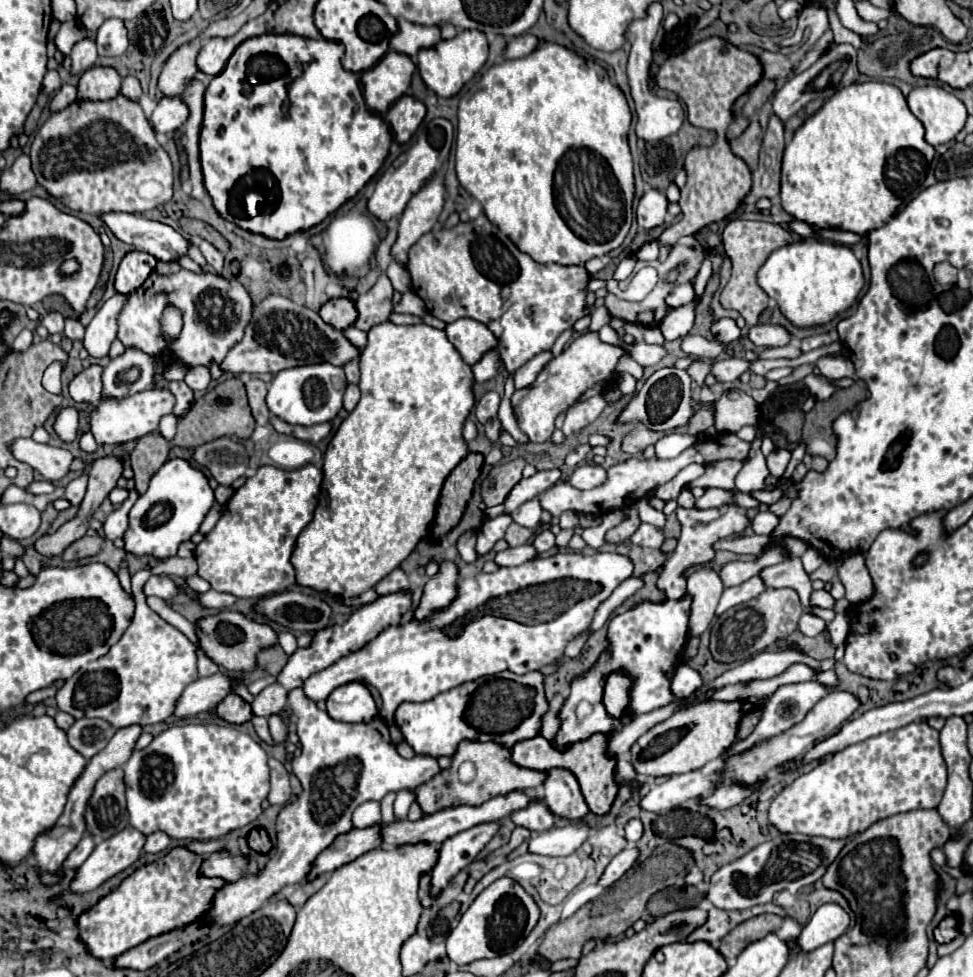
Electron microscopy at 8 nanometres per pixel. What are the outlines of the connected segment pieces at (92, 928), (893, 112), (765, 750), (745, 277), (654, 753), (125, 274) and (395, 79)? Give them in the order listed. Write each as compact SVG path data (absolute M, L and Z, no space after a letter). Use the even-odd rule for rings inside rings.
M173 848L163 862L151 862L127 876L117 890L101 898L89 912L79 916L79 938L85 942L87 950L95 958L115 960L123 952L153 936L203 918L211 910L215 892L219 892L225 884L223 878L207 878L199 872L203 860L203 856L195 856L187 848ZM101 918L111 918L111 922L99 922Z
M855 82L831 96L803 126L783 154L781 172L781 204L795 220L815 224L817 228L847 230L865 234L887 224L893 212L915 198L929 172L935 156L931 144L923 138L923 124L911 114L901 90L887 82Z
M845 690L829 692L825 698L821 698L821 700L813 706L813 710L805 716L803 722L795 724L793 728L785 730L783 734L779 734L779 736L775 736L775 738L769 738L769 740L757 744L755 748L747 750L747 752L741 754L741 756L729 758L729 760L725 762L725 770L727 770L729 778L735 780L735 782L745 782L745 784L753 784L753 782L757 782L757 780L765 780L771 770L775 770L777 766L785 764L787 760L793 760L793 758L801 756L813 742L823 740L823 738L831 736L835 730L839 730L839 728L843 726L843 722L847 722L847 720L853 716L853 712L855 712L857 708L859 708L859 698L857 698L855 694L845 692Z
M733 220L725 226L723 230L723 246L725 246L725 254L731 258L733 262L733 274L727 282L727 286L723 288L719 302L723 308L727 310L737 310L743 318L745 318L745 328L742 329L742 336L746 336L749 328L757 324L759 314L767 308L767 294L759 288L757 284L757 270L763 266L763 262L767 260L767 256L781 248L787 246L791 242L791 232L787 232L785 228L777 226L777 224L769 224L769 222L751 222L751 220Z
M711 700L711 702L697 702L689 708L683 708L675 712L671 718L667 718L665 722L655 724L631 746L635 772L647 778L659 778L659 776L685 774L703 768L707 762L719 758L737 740L739 720L741 720L741 702ZM673 730L681 730L683 736L679 736L673 746L667 746L663 736Z
M139 250L129 252L119 264L119 270L115 276L115 290L119 294L129 294L137 290L139 286L143 286L143 282L155 270L155 266L157 266L155 256Z
M387 52L383 60L361 74L367 106L377 114L385 114L387 108L407 92L413 72L415 64L407 56L399 52Z

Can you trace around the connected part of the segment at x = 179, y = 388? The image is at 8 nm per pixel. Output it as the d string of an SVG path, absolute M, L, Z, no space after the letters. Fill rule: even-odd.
M183 380L169 382L167 390L177 398L177 404L181 404L181 412L185 414L189 410L189 406L193 404L193 392L187 388L187 384Z

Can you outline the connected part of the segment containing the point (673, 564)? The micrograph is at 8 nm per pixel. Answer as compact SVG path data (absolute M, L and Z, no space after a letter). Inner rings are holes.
M727 504L721 508L711 508L711 510L677 508L677 518L679 518L683 530L681 530L681 538L679 538L675 552L671 554L671 558L667 558L667 562L663 564L663 568L659 572L659 580L657 580L659 590L665 590L675 578L683 576L687 568L697 566L697 564L707 564L713 558L713 544L715 542L719 542L735 532L741 532L749 524L749 520L733 504Z

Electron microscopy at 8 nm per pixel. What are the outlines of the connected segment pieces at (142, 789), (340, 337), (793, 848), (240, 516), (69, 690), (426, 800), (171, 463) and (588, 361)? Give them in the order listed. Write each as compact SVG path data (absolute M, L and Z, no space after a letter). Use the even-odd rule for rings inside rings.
M219 724L171 726L155 736L147 748L133 752L123 770L127 786L129 824L145 836L153 832L165 832L175 840L199 842L221 838L251 824L263 812L261 802L269 794L269 766L267 754L261 744L245 732Z
M269 296L255 306L253 320L245 330L245 338L235 348L231 348L221 364L221 370L229 374L277 374L285 368L323 362L345 366L355 358L359 358L359 348L355 348L345 338L343 330L325 324L317 312L305 306L297 306L285 296Z
M805 834L775 836L769 842L759 844L739 860L719 868L711 876L705 900L709 900L721 910L745 910L757 904L771 902L773 896L781 890L789 890L791 894L795 894L799 888L815 884L823 876L835 856L839 856L843 844L845 840L831 840Z
M313 464L295 470L261 466L255 476L247 478L247 482L235 490L215 528L197 544L197 574L205 578L213 590L229 592L237 598L257 598L293 586L295 566L291 564L291 554L301 530L311 522L319 504L321 482L323 472Z
M149 568L131 576L135 614L127 632L109 648L105 656L79 668L65 682L55 696L59 710L71 714L73 718L103 718L117 730L133 724L157 724L173 714L173 704L181 696L183 688L197 680L195 646L145 604L141 588L149 576Z
M461 742L457 754L451 758L453 764L449 770L437 774L435 778L427 780L425 784L421 784L415 794L417 794L417 802L421 804L421 810L425 814L433 814L451 806L459 806L459 804L481 804L483 800L497 796L497 794L505 794L511 790L527 790L527 788L537 788L541 784L545 784L547 780L547 772L539 772L539 770L529 770L529 768L521 768L515 766L511 762L511 750L495 744L495 742ZM463 762L473 762L475 766L475 778L471 782L461 782L457 778L457 770Z
M183 458L167 460L151 478L147 492L135 500L129 512L129 528L123 536L125 550L135 556L147 554L161 560L175 556L179 544L189 540L199 530L213 504L213 490L207 476L199 468Z
M595 332L579 334L557 358L549 360L539 372L535 382L523 390L515 390L511 404L519 428L529 436L531 442L547 442L555 430L555 418L565 412L585 390L601 384L603 390L609 390L613 384L615 368L625 354L625 348L605 344Z

